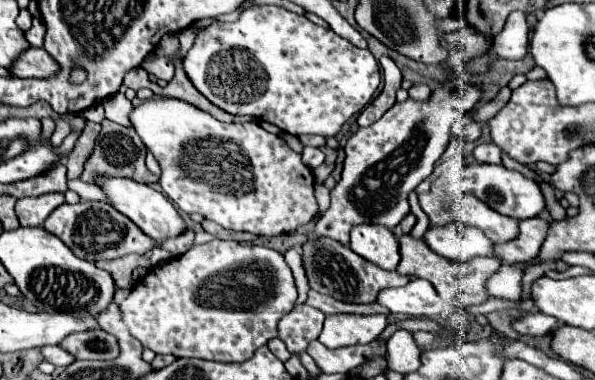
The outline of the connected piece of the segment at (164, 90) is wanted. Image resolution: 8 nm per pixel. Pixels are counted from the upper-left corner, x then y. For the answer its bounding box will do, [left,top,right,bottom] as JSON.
[127,59,253,123]

